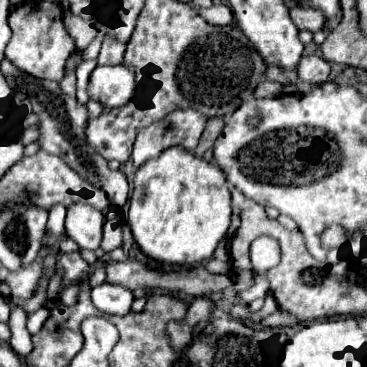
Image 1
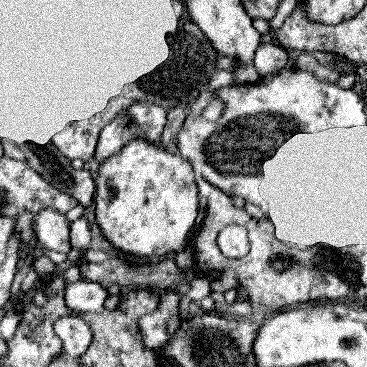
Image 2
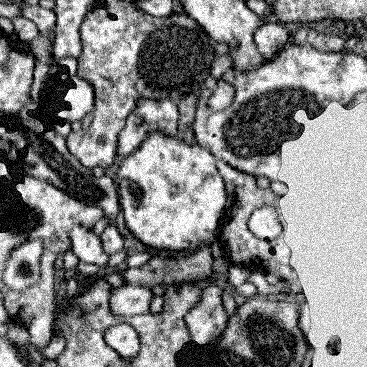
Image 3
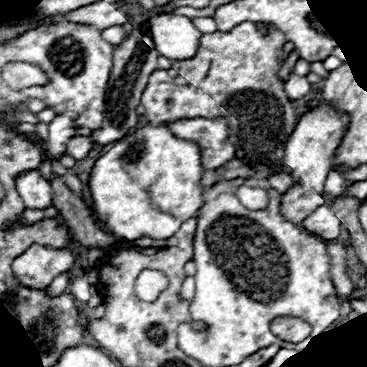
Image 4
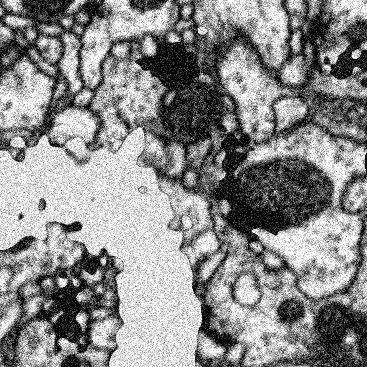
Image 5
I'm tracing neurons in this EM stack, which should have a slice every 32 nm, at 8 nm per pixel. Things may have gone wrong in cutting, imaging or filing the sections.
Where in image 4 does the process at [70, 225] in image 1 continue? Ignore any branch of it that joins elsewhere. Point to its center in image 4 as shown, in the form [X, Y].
[62, 129]

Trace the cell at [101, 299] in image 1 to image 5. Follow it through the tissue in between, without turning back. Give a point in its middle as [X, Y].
[109, 335]

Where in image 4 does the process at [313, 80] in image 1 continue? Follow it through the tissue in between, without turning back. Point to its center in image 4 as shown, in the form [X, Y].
[324, 224]

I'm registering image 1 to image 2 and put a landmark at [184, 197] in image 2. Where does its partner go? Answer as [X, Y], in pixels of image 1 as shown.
[218, 205]

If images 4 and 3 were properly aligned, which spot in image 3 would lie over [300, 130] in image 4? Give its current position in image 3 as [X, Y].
[199, 18]

